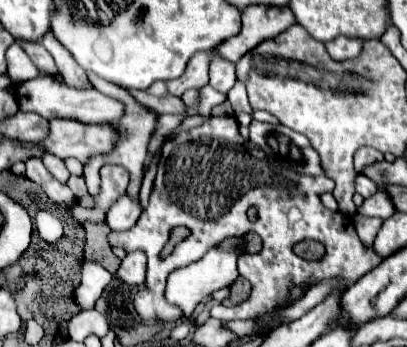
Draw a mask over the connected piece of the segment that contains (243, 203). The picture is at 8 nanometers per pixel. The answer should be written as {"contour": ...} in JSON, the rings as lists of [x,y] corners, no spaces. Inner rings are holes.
{"contour":[[[237,80],[227,97],[231,97],[233,104],[234,112],[231,115],[213,116],[203,126],[193,128],[191,132],[181,132],[163,146],[149,208],[139,216],[131,230],[109,234],[111,246],[121,246],[125,252],[143,250],[149,256],[149,284],[135,296],[135,312],[143,322],[167,324],[182,316],[180,308],[167,304],[163,296],[167,276],[173,270],[199,260],[229,236],[255,232],[261,236],[263,246],[258,254],[246,251],[239,255],[238,271],[240,276],[251,282],[251,296],[237,306],[220,304],[218,309],[211,309],[210,316],[223,321],[237,318],[249,320],[259,316],[261,312],[289,298],[289,284],[305,284],[311,280],[311,276],[317,276],[317,282],[329,276],[345,276],[349,282],[357,282],[381,262],[373,250],[361,244],[353,220],[349,220],[347,228],[345,214],[331,212],[323,206],[321,194],[333,192],[333,180],[327,176],[307,176],[273,168],[267,160],[267,154],[239,134],[236,115],[253,113],[245,84]],[[249,206],[257,206],[257,222],[249,222],[245,214]],[[175,226],[187,226],[191,236],[185,242],[179,242],[171,256],[161,260],[159,254],[169,240],[171,228]],[[305,238],[325,244],[327,252],[323,258],[303,260],[293,252],[293,244]]]}

